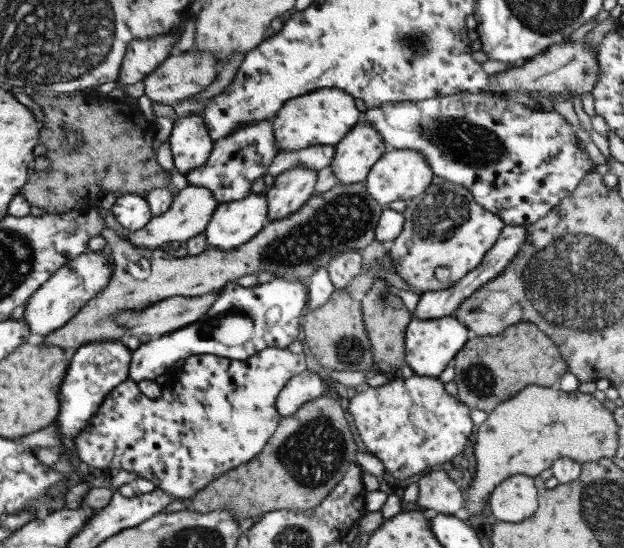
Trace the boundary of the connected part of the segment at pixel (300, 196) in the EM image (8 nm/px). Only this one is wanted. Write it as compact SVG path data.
M292 167L276 175L266 193L268 222L295 213L316 191L318 171Z

